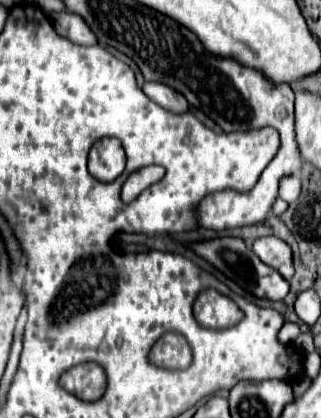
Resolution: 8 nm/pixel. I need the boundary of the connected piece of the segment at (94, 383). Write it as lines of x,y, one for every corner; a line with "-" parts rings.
82,363
62,373
60,387
64,387
68,393
84,401
94,401
102,397
106,387
106,377
96,363

